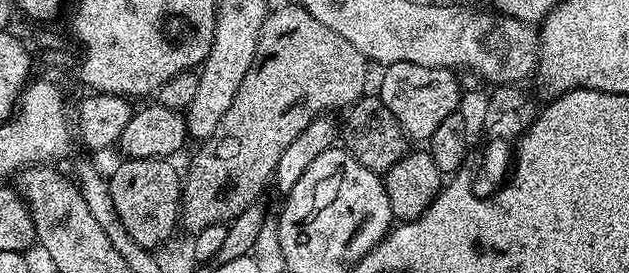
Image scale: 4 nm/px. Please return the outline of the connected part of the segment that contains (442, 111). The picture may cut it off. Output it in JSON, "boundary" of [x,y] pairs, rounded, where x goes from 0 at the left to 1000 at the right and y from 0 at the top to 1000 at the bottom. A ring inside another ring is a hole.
{"boundary":[[[628,227],[610,253],[606,278],[606,326],[603,348],[606,366],[628,418],[638,473],[644,480],[652,516],[679,520],[692,473],[711,432],[711,418],[728,407],[733,385],[733,308],[727,297],[728,267],[717,249],[687,249],[685,242],[660,242],[660,227]]]}

